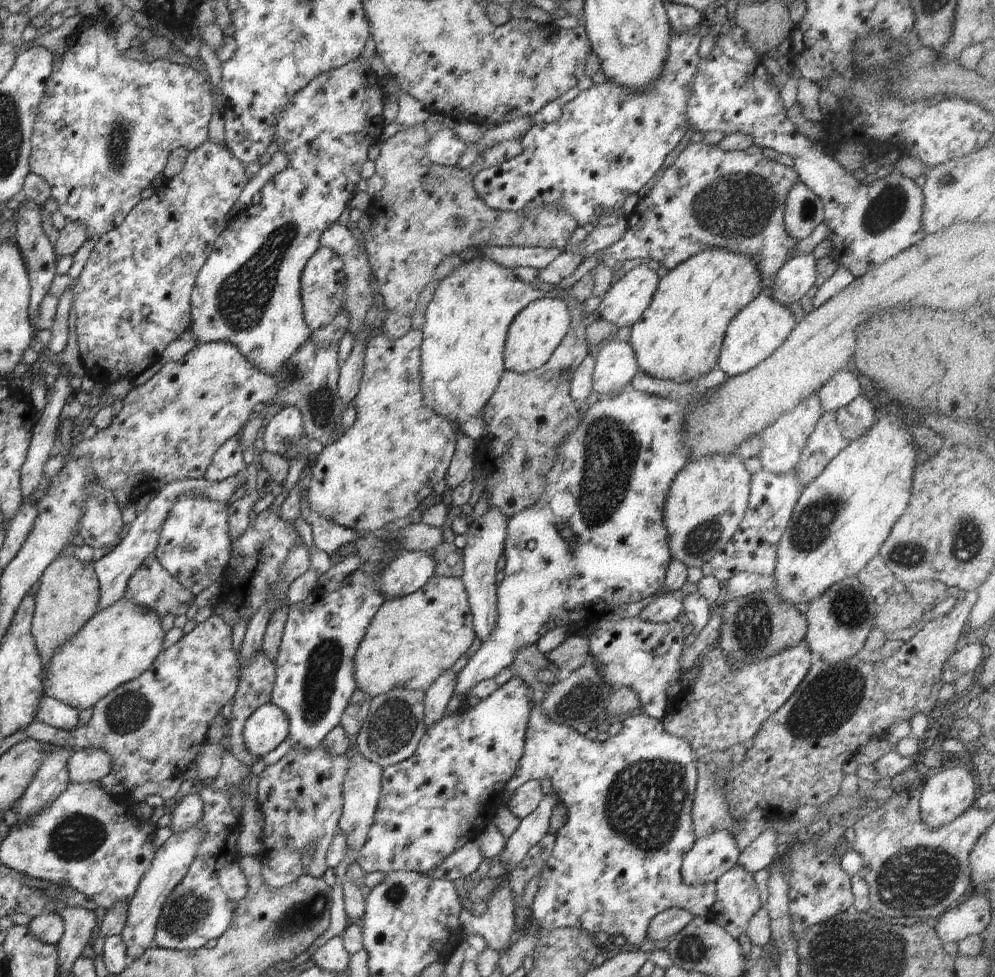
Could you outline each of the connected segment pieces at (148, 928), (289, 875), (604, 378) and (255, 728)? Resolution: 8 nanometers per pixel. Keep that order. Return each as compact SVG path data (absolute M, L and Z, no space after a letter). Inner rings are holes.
M199 823L193 828L190 828L190 830L186 830L186 832L173 834L160 849L156 851L152 865L148 868L142 880L140 880L134 898L130 900L126 926L124 926L124 930L122 930L120 935L123 939L126 953L130 959L139 960L140 956L142 956L146 950L152 948L156 924L158 924L162 906L164 906L166 898L172 894L172 890L174 890L174 888L182 882L182 878L186 876L188 868L190 868L194 858L196 858L196 852L198 852L198 846L200 846L202 840L204 840L204 832L202 832L201 823Z
M323 744L316 748L304 748L294 745L292 749L274 765L259 775L257 805L263 815L263 850L260 859L260 876L273 890L296 883L304 875L323 878L328 868L326 856L334 836L338 833L339 821L343 809L343 783L346 770L350 768L350 759L346 755L328 754ZM314 842L314 858L309 865L302 864L303 849L308 843Z
M616 339L599 347L595 358L593 393L600 397L614 396L631 385L638 372L636 354L629 342Z
M272 703L259 706L244 724L244 743L248 752L260 759L276 750L289 737L289 718Z

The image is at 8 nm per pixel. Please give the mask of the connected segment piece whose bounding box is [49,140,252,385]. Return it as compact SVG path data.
M208 140L204 144L201 144L196 150L193 150L185 160L182 170L171 179L160 179L154 185L154 194L150 198L141 199L134 208L128 213L128 216L124 218L124 222L119 224L111 231L104 233L98 239L98 242L94 245L94 250L90 253L88 260L84 266L84 270L80 273L80 276L76 280L67 274L63 276L56 275L52 281L49 293L56 298L59 298L61 294L67 290L71 290L73 293L72 304L72 328L76 331L77 341L79 346L79 360L85 370L85 374L90 376L92 380L104 385L110 385L120 377L133 381L136 376L141 372L144 372L149 366L152 366L155 362L158 362L162 358L162 353L165 348L172 342L172 340L178 339L178 336L182 334L190 326L190 311L191 308L191 292L195 287L195 280L197 274L204 266L210 252L212 252L214 242L224 230L226 230L226 214L230 212L230 208L236 204L240 192L244 190L244 186L249 181L251 170L245 167L233 154L228 150L225 145L217 145Z

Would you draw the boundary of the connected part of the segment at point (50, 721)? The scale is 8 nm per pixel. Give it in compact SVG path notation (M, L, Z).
M43 695L35 720L64 731L72 731L78 726L79 710Z

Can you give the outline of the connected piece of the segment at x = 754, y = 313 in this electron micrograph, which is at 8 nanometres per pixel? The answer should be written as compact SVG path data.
M758 294L744 306L728 324L724 341L720 350L717 367L729 377L739 376L749 372L776 352L788 339L796 326L795 317L788 307L777 302L772 296Z

